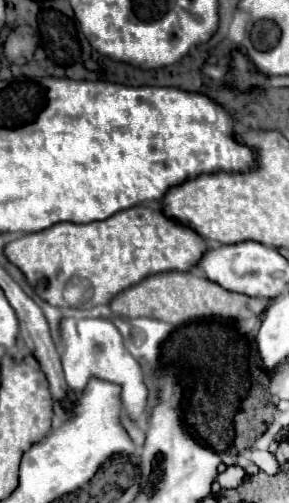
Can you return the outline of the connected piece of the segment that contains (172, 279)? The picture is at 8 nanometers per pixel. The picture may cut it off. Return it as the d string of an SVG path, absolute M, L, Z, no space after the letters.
M165 271L165 273L155 273L145 277L143 281L139 281L137 285L131 285L127 289L123 289L121 293L117 293L111 303L109 309L115 315L121 317L149 317L149 319L161 319L173 325L183 325L191 319L197 317L243 317L243 303L245 303L245 319L251 315L257 315L261 311L265 311L267 303L263 303L257 297L249 297L249 295L241 295L241 293L233 293L227 291L223 287L219 287L217 283L211 283L205 275L195 273L195 271Z

